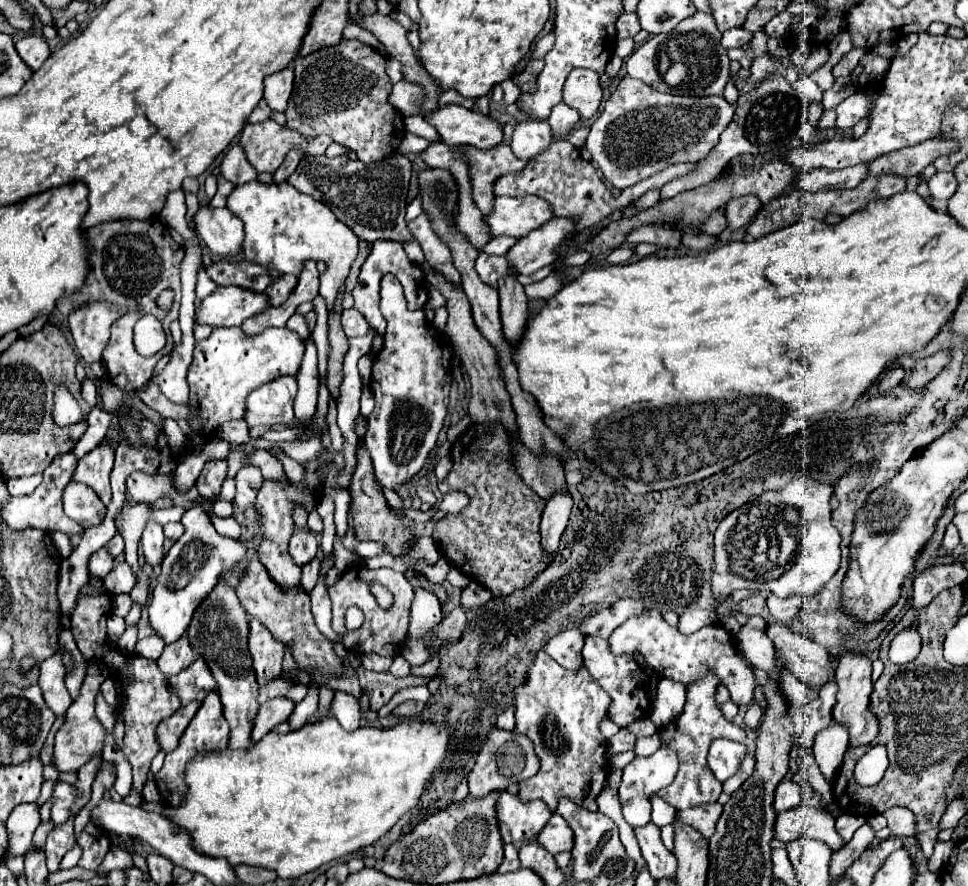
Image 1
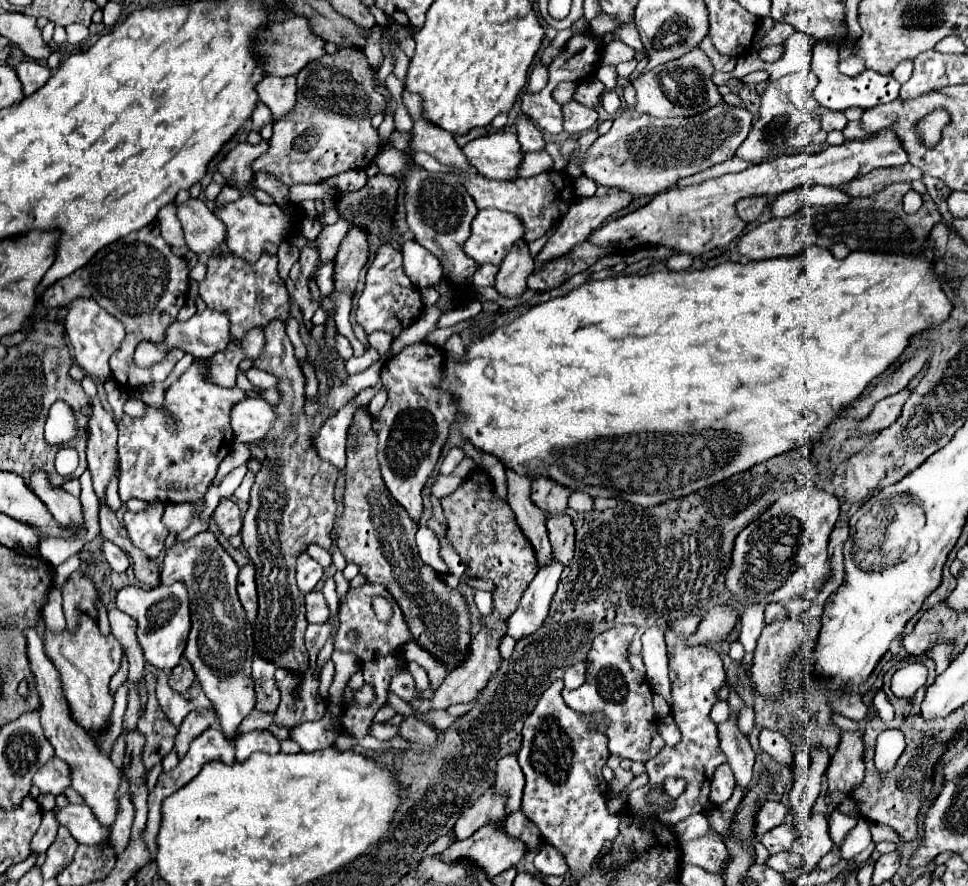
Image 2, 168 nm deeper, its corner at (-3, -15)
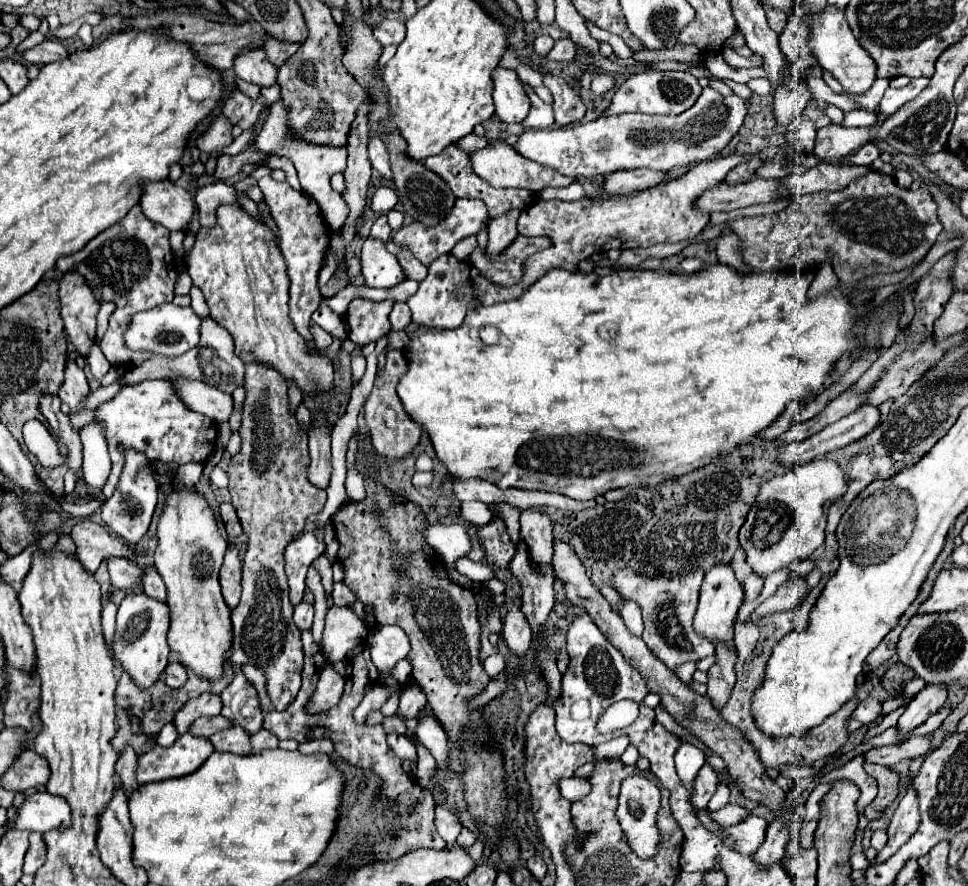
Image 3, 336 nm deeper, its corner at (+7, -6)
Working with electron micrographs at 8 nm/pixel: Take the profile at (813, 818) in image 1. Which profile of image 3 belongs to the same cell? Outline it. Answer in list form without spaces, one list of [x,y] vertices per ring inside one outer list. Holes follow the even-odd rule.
[[[749,815],[745,821],[741,821],[739,825],[727,827],[725,831],[729,835],[733,835],[733,839],[737,843],[735,849],[741,855],[753,855],[765,841],[765,829],[767,829],[767,821],[763,817]]]

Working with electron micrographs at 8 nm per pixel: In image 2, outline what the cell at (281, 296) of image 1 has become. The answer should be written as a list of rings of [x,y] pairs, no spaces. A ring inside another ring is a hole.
[[[273,320],[265,328],[265,348],[261,350],[261,356],[257,356],[255,368],[273,374],[279,380],[277,392],[281,396],[279,402],[273,404],[279,418],[277,418],[277,424],[273,424],[273,428],[269,430],[269,436],[263,438],[267,442],[265,446],[261,446],[261,450],[265,452],[265,460],[261,460],[261,470],[255,474],[255,484],[251,488],[251,500],[243,516],[243,530],[241,530],[243,546],[251,562],[255,564],[255,582],[257,582],[257,596],[259,596],[259,612],[253,624],[255,654],[273,662],[277,668],[285,668],[293,674],[305,674],[305,670],[309,668],[309,654],[305,648],[305,628],[307,628],[305,594],[295,584],[295,560],[301,552],[307,550],[309,544],[319,544],[323,548],[333,550],[331,530],[335,526],[335,510],[337,510],[333,492],[335,492],[335,480],[339,472],[329,462],[321,460],[317,452],[313,452],[313,432],[317,432],[317,428],[321,428],[325,420],[333,416],[336,411],[322,407],[315,418],[305,416],[303,412],[305,376],[295,362],[293,346],[285,334],[285,324],[281,320]]]

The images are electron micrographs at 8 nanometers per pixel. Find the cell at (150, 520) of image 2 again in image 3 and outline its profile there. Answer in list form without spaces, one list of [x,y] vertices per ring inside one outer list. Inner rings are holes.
[[[127,453],[125,469],[123,469],[119,487],[113,493],[113,497],[107,499],[105,505],[103,505],[101,515],[103,515],[105,525],[109,527],[111,533],[119,535],[129,545],[135,545],[147,533],[153,511],[155,511],[155,505],[157,505],[157,481],[155,481],[155,477],[151,473],[151,467],[149,467],[147,459],[143,459],[143,455],[139,455],[139,453]]]

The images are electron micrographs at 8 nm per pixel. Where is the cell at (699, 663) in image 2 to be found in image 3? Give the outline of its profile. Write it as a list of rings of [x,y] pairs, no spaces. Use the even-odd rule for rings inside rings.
[[[623,569],[613,577],[613,587],[625,597],[631,597],[641,607],[645,621],[643,641],[647,643],[651,653],[669,669],[677,669],[685,661],[697,661],[715,653],[715,647],[707,639],[699,637],[691,627],[701,581],[703,571],[693,571],[693,575],[683,575],[683,579],[671,579],[671,575],[667,575],[667,579],[645,579],[631,573],[629,569]]]

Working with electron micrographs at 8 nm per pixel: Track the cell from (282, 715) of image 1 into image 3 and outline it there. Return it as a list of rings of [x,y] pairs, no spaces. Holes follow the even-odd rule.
[[[233,725],[229,729],[215,733],[211,737],[211,743],[215,745],[215,749],[219,753],[221,751],[231,751],[231,753],[239,753],[239,755],[251,753],[251,735],[239,725]]]

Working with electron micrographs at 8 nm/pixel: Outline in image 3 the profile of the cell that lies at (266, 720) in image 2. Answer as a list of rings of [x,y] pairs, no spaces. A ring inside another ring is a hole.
[[[215,715],[215,717],[199,717],[193,727],[189,729],[189,733],[193,735],[203,735],[203,737],[211,737],[213,733],[219,733],[221,729],[231,727],[233,721],[225,719],[223,715]]]

